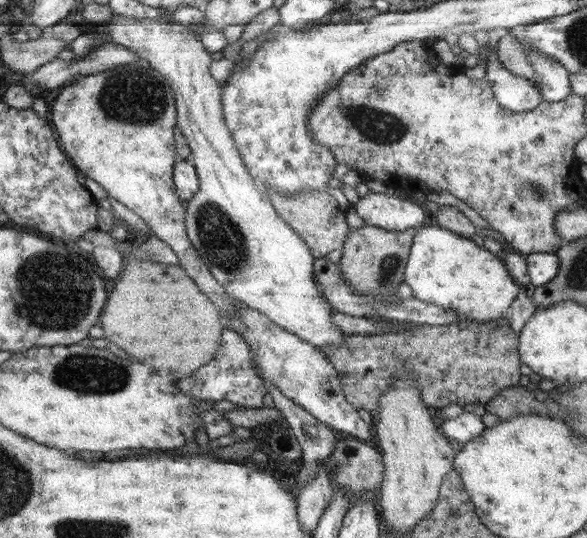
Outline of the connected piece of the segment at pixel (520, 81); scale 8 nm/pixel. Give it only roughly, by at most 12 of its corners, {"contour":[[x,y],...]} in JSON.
{"contour":[[488,30],[484,78],[497,101],[516,113],[543,101],[538,87],[501,66],[495,53],[501,32]]}

